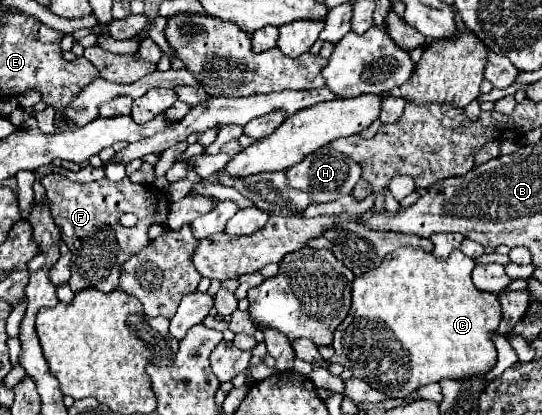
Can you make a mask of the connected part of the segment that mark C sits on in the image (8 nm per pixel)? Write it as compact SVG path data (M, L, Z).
M401 247L393 253L389 253L385 257L385 261L375 267L375 269L369 269L361 275L355 277L353 281L353 303L351 303L351 309L349 309L349 315L343 319L343 323L335 329L335 339L333 339L333 349L335 349L335 355L331 359L331 363L341 363L343 367L351 369L355 377L367 381L373 389L379 389L391 397L407 397L411 391L415 391L417 387L421 385L427 385L427 383L437 383L441 379L463 379L463 377L469 377L469 375L485 375L487 371L491 371L495 367L495 361L497 361L497 351L493 347L493 341L489 337L491 331L495 331L501 323L501 309L499 309L499 297L495 293L485 293L485 291L479 291L473 281L471 281L471 271L473 271L475 263L471 257L467 257L465 253L461 253L459 249L455 249L447 259L439 259L423 249L417 249L417 247Z

